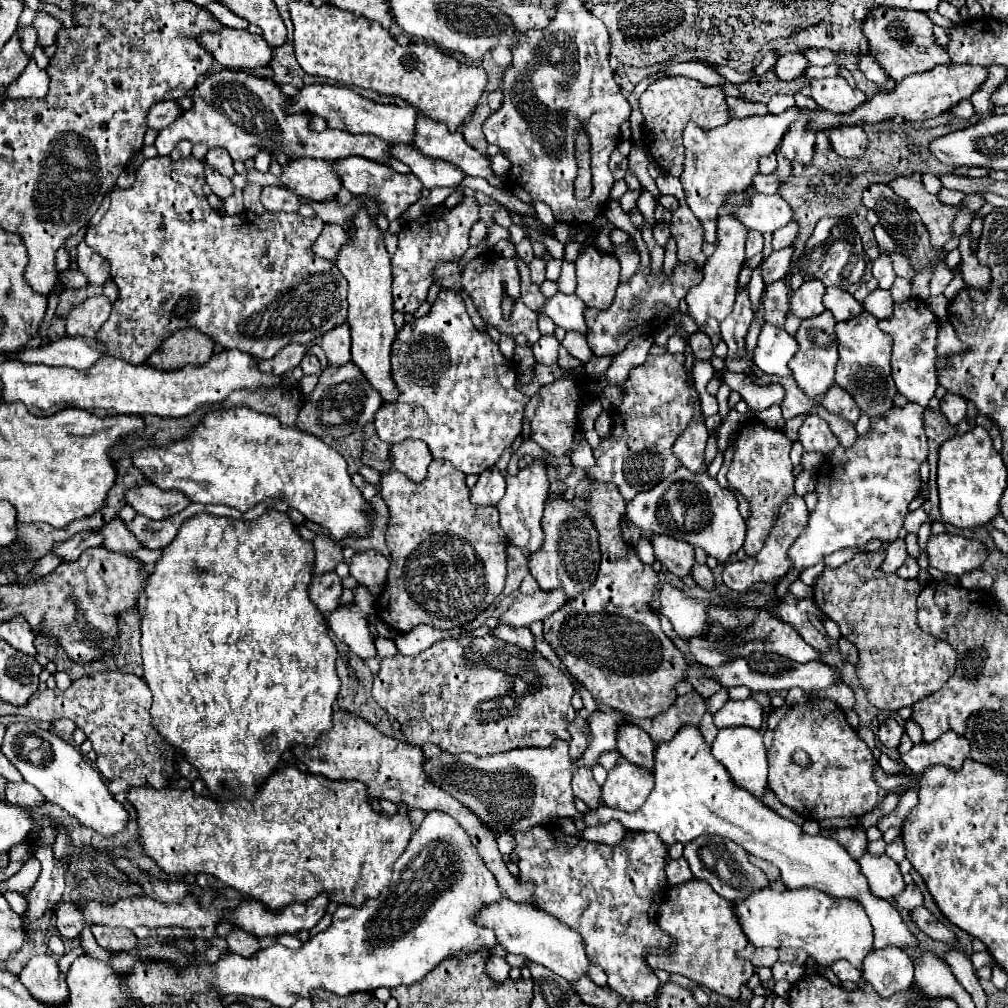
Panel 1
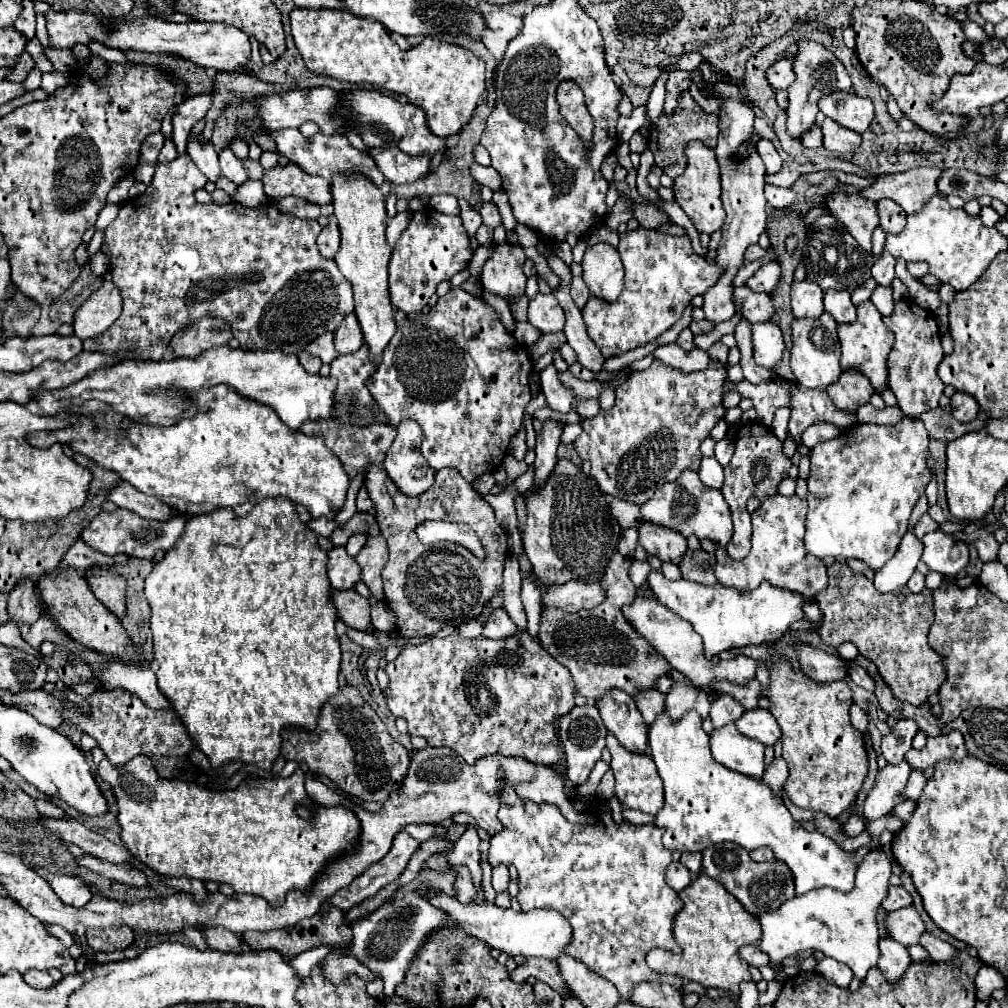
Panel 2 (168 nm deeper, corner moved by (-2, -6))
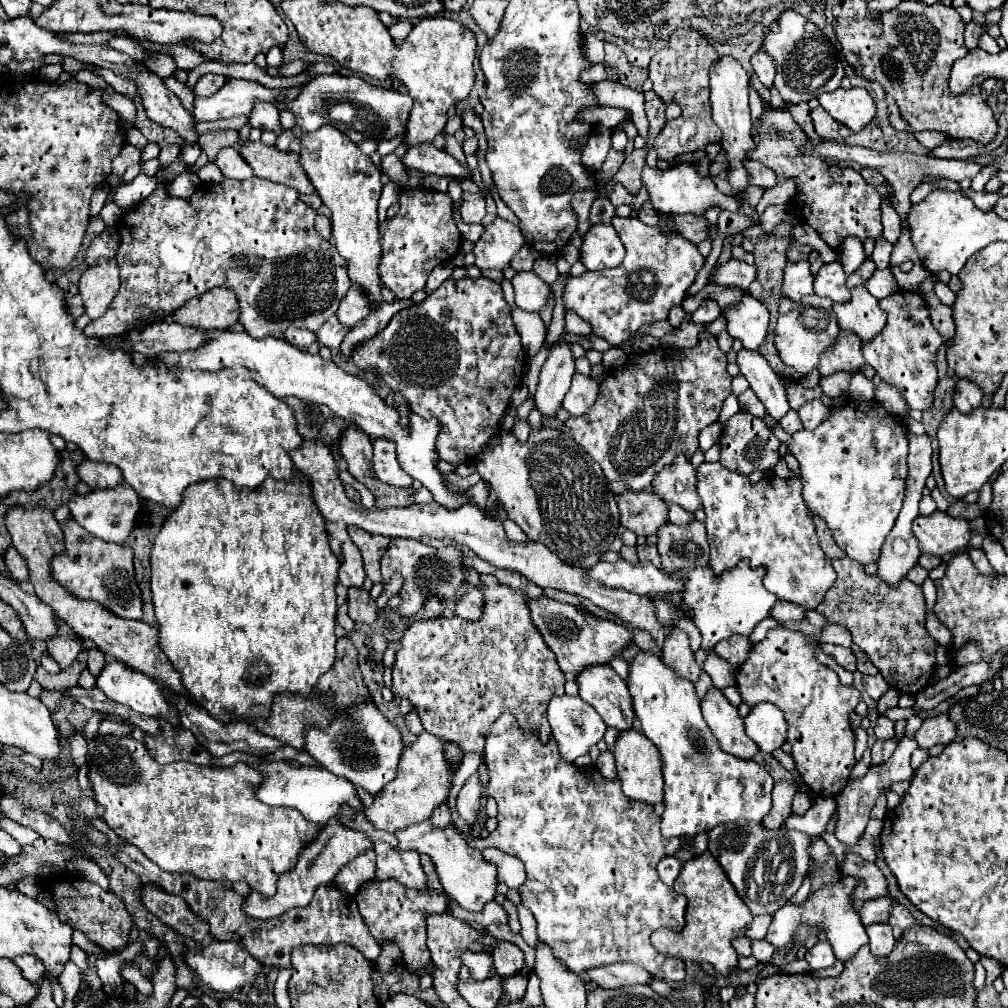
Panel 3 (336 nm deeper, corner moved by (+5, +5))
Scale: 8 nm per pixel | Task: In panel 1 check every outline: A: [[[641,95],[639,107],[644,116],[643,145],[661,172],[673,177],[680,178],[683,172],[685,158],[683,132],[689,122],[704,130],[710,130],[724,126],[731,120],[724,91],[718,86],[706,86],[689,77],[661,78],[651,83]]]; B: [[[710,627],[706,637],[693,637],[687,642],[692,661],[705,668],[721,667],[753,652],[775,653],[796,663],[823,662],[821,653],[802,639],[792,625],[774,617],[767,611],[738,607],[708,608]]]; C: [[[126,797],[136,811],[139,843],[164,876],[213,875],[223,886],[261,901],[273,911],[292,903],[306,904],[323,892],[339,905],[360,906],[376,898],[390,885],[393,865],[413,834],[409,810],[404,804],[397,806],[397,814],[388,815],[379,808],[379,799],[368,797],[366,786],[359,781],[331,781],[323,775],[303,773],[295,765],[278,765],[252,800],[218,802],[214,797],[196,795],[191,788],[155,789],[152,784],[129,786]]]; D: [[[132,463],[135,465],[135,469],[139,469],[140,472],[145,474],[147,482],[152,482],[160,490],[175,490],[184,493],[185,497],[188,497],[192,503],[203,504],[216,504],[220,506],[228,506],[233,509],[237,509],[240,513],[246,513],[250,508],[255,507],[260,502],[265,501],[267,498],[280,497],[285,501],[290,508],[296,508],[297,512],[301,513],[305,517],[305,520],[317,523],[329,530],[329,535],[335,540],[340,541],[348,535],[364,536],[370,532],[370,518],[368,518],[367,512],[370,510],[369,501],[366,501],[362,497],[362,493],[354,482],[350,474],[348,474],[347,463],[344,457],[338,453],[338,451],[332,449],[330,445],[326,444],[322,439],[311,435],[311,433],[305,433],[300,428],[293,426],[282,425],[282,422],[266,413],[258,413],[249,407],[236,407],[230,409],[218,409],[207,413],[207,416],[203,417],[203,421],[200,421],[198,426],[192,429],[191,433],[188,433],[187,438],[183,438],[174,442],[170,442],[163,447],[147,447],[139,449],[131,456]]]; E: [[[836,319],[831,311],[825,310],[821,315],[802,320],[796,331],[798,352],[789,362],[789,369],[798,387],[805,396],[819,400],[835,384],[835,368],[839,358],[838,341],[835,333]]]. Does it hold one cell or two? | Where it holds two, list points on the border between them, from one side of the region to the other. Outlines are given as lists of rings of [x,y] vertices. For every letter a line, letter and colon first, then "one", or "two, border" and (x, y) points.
A: one
B: one
C: one
D: one
E: one

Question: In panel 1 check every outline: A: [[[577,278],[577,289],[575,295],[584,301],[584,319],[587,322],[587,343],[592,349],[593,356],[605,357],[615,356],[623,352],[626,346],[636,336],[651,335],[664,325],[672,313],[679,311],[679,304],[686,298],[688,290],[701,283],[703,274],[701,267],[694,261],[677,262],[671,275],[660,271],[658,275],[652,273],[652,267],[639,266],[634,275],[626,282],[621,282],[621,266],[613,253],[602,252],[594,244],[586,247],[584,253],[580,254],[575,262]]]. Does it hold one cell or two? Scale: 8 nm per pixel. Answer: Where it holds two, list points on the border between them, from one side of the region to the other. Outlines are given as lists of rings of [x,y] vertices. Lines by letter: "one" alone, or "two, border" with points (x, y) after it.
A: two, border (620, 281), (612, 302), (606, 308), (598, 309), (585, 306)

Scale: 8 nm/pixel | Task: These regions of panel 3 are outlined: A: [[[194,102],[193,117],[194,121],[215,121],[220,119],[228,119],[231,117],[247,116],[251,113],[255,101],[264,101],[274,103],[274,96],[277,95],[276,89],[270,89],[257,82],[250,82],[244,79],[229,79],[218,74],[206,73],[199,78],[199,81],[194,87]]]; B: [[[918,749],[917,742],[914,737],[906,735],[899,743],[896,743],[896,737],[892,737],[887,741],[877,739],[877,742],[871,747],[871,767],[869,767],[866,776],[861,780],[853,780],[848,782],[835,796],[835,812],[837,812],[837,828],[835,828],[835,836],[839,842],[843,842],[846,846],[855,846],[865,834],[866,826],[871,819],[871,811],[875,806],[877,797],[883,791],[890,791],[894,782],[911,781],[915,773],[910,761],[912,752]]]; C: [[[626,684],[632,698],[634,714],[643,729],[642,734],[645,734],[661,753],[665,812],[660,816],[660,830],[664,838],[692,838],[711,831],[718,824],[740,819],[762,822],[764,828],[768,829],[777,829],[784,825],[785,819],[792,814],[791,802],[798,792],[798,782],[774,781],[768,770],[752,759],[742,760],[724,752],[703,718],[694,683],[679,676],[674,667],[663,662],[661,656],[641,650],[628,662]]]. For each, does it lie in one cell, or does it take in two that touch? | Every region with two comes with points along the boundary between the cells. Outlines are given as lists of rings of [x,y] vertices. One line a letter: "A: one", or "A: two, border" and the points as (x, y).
A: two, border (228, 80), (213, 95), (201, 96), (196, 99)
B: two, border (897, 743), (884, 762), (871, 767)
C: two, border (774, 781), (770, 807), (762, 821)

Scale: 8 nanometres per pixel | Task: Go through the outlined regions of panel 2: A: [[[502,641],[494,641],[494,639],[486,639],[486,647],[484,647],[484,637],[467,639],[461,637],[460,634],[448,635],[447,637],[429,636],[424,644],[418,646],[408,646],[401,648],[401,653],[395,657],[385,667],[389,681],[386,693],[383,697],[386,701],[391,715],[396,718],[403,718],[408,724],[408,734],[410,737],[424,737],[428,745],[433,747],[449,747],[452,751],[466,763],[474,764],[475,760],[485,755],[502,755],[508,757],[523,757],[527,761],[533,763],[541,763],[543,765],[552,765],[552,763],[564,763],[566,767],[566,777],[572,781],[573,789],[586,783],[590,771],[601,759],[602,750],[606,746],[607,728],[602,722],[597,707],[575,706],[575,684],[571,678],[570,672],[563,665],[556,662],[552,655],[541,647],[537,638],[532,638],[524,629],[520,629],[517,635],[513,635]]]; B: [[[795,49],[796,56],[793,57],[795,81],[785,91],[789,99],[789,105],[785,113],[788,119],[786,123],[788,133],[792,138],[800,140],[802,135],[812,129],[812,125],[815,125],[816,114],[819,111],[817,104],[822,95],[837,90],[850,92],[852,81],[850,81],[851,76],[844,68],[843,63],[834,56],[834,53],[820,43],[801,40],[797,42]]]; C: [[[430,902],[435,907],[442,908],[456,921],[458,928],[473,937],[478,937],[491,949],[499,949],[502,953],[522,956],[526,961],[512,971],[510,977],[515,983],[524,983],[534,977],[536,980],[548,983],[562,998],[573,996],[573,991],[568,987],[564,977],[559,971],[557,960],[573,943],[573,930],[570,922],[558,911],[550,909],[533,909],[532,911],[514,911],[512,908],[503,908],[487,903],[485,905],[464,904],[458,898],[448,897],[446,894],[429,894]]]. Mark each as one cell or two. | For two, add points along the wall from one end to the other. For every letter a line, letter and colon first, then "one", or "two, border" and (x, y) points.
A: two, border (574, 705), (557, 725), (557, 734), (562, 745), (564, 762)
B: one
C: two, border (526, 958), (543, 957), (550, 961), (556, 961)

